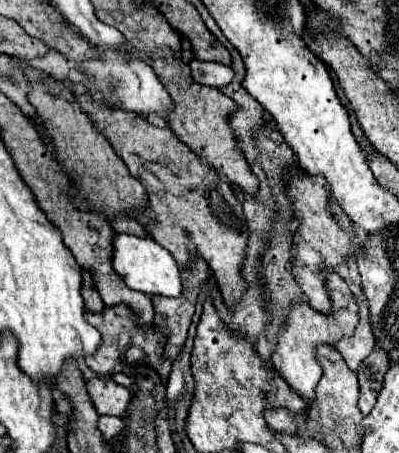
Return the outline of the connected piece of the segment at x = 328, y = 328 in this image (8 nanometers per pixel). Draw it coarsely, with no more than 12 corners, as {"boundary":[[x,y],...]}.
{"boundary":[[322,269],[332,311],[290,307],[272,365],[306,401],[322,367],[314,345],[352,335],[358,305],[338,273]]}

